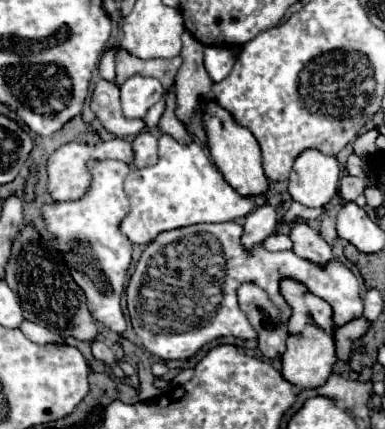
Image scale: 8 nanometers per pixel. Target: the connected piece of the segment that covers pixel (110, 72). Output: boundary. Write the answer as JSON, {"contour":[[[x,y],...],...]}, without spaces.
{"contour":[[[111,47],[103,53],[101,63],[99,63],[99,75],[107,81],[115,79],[115,55],[117,55],[117,47]]]}

